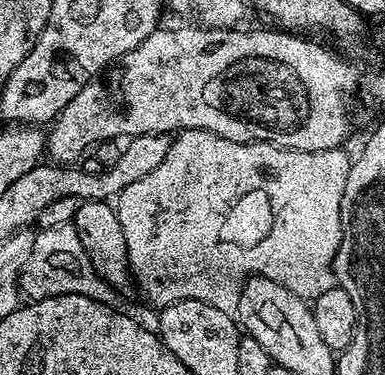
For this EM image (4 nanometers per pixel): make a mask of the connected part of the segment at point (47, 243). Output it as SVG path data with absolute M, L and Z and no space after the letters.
M73 223L43 228L34 237L32 254L28 254L26 265L22 267L20 288L26 292L31 301L63 296L64 294L80 294L91 296L93 300L105 301L106 295L112 289L90 265L90 259L86 257L86 251L80 240L80 234L76 234Z

